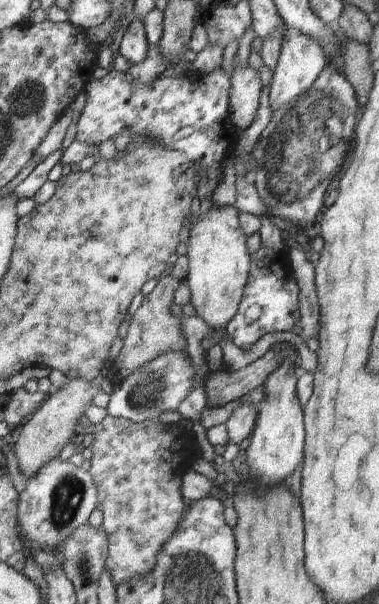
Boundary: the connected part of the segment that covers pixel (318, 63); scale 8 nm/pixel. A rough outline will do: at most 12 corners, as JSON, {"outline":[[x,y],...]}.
{"outline":[[289,29],[269,95],[272,111],[293,104],[327,63],[313,37]]}

